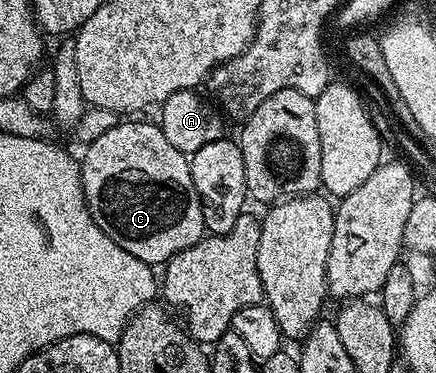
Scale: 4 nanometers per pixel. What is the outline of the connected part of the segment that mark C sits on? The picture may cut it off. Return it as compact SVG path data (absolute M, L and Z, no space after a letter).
M126 118L123 124L116 122L85 145L86 153L80 156L82 189L96 226L100 226L116 246L124 246L124 250L140 258L140 262L162 266L180 250L188 250L200 242L206 232L206 223L192 182L188 156L168 142L157 123L149 124L142 119L146 118Z

